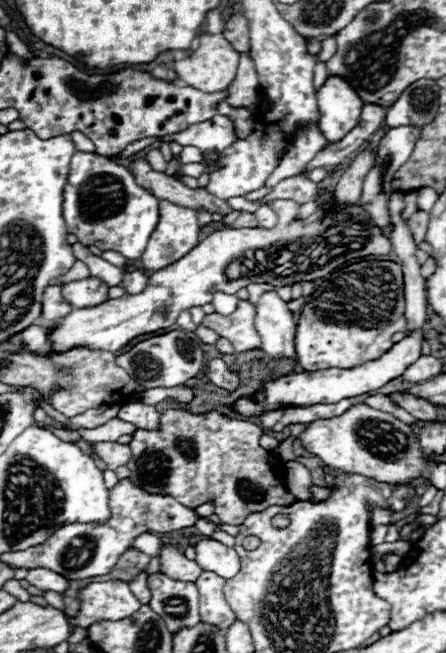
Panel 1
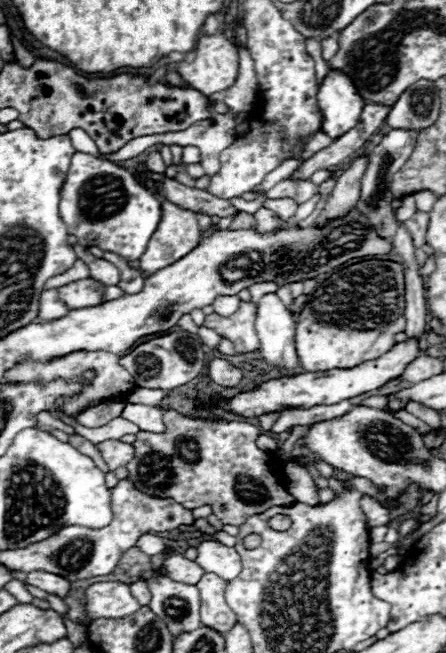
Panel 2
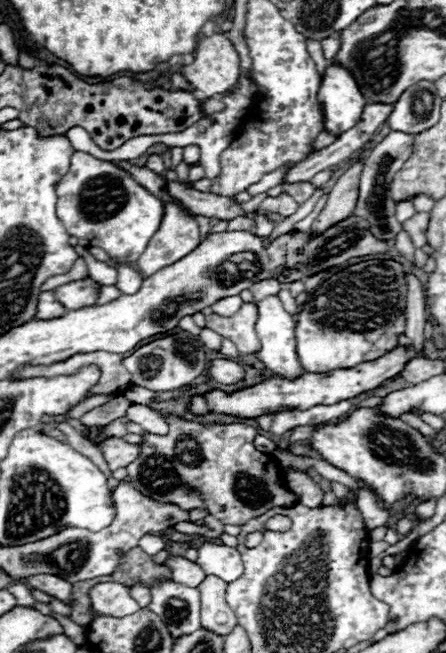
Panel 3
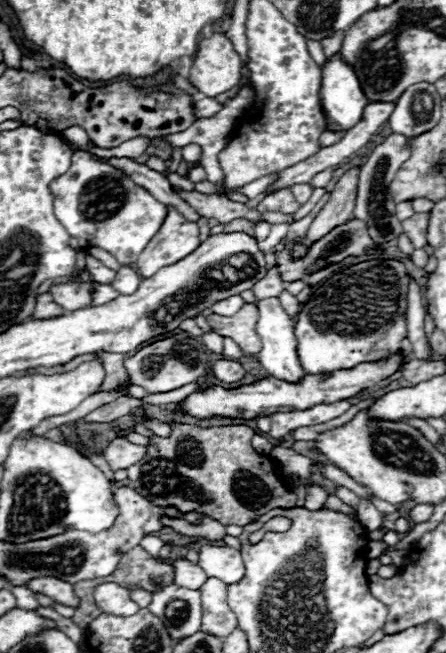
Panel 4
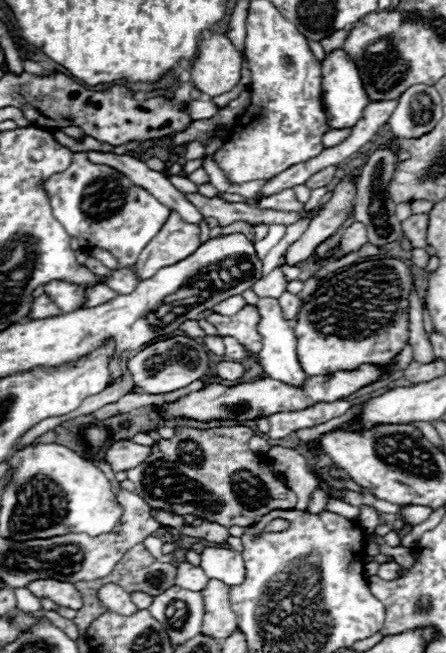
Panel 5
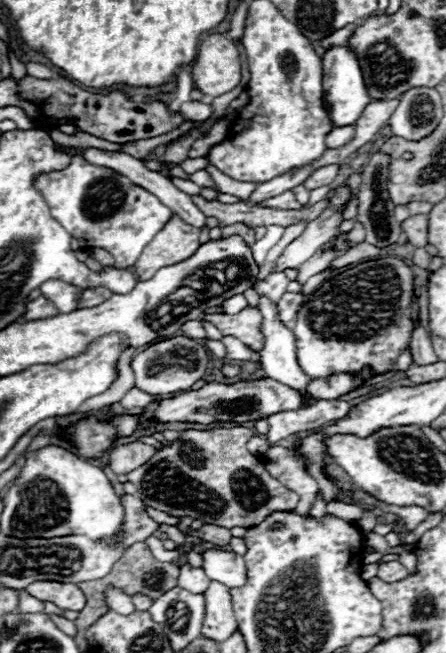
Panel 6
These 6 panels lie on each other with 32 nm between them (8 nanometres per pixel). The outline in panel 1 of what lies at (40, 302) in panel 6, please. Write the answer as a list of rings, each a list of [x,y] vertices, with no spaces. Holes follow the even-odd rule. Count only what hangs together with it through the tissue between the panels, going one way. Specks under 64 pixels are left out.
[[[50,286],[44,290],[42,296],[42,314],[40,318],[46,322],[64,318],[72,308],[68,308],[68,304],[62,298],[62,286]]]

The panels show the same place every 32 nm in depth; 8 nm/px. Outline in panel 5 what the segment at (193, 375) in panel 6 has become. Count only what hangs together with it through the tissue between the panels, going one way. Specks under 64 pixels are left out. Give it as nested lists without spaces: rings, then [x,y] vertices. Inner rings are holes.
[[[176,336],[140,350],[134,358],[128,360],[128,368],[138,388],[142,388],[148,394],[166,394],[200,380],[208,368],[208,352],[194,338]]]

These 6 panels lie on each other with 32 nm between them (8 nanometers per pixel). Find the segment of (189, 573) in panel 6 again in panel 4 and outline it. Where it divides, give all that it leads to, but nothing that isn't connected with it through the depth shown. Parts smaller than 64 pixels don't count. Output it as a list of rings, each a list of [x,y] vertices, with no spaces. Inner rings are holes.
[[[172,560],[170,562],[176,570],[176,584],[182,588],[190,588],[190,590],[200,590],[200,586],[208,580],[208,576],[204,574],[204,570],[188,560]]]

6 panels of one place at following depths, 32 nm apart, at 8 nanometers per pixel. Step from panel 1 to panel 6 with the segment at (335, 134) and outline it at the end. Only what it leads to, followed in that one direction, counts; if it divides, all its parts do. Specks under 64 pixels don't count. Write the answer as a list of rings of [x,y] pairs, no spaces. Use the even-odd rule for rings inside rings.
[[[332,46],[324,52],[322,56],[322,86],[324,86],[324,102],[330,110],[330,118],[336,126],[348,126],[354,124],[360,118],[360,112],[372,102],[366,86],[364,86],[364,78],[362,78],[362,70],[360,70],[360,60],[356,58],[356,52],[352,52],[348,46]]]

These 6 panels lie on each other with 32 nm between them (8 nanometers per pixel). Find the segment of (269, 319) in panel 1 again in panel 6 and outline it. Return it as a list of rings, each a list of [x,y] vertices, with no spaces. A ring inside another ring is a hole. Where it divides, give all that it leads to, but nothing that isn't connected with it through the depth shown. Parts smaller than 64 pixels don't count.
[[[260,296],[258,310],[264,316],[264,350],[260,350],[260,364],[268,378],[286,384],[294,390],[298,390],[306,402],[310,404],[308,384],[310,378],[300,370],[296,360],[296,338],[290,328],[286,328],[276,318],[276,306],[268,302],[268,298]]]

